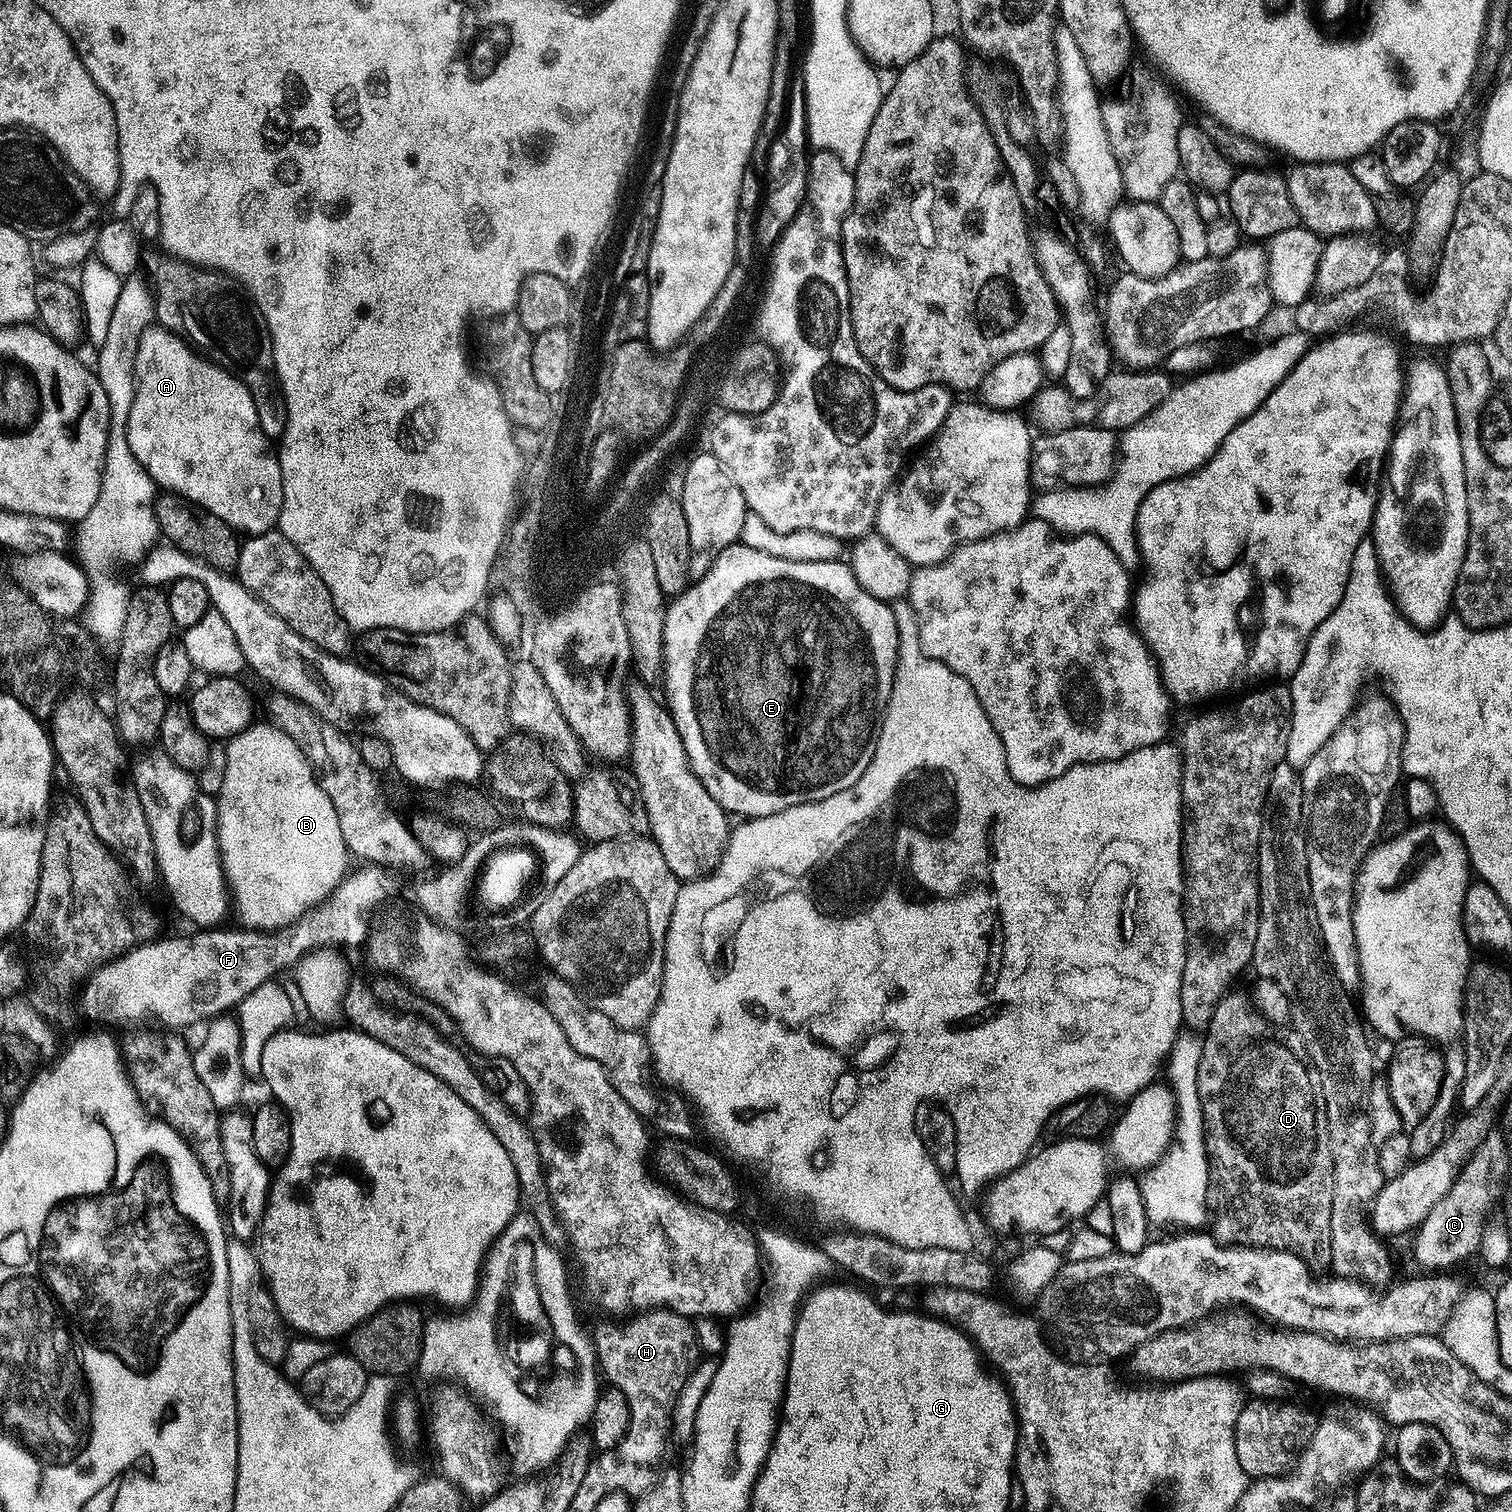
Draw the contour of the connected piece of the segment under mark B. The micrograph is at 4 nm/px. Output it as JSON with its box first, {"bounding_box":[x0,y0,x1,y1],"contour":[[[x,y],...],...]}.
{"bounding_box":[214,722,350,908],"contour":[[[253,722],[227,741],[228,753],[224,756],[224,777],[220,780],[220,797],[216,800],[216,817],[214,817],[216,834],[220,841],[220,863],[224,865],[226,883],[229,889],[233,886],[242,886],[242,890],[246,890],[248,900],[244,902],[248,902],[248,908],[252,898],[256,898],[256,892],[248,892],[248,890],[256,890],[256,884],[322,884],[324,890],[328,888],[333,893],[341,887],[340,879],[348,868],[348,860],[350,861],[350,853],[346,842],[343,841],[333,803],[327,798],[326,790],[320,785],[317,773],[312,771],[302,750],[298,750],[296,743],[286,733],[272,727],[271,723],[263,723]]]}

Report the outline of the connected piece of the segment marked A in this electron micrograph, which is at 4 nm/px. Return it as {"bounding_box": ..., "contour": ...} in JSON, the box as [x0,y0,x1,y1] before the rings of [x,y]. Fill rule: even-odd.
{"bounding_box":[128,326,284,534],"contour":[[[159,326],[147,328],[140,335],[138,342],[138,354],[134,369],[136,393],[134,402],[130,406],[130,418],[128,419],[128,441],[130,450],[134,450],[134,458],[138,458],[138,462],[142,462],[142,466],[148,471],[152,481],[161,489],[182,496],[192,504],[197,504],[199,508],[205,508],[210,514],[222,518],[222,522],[226,522],[237,533],[255,534],[273,531],[277,527],[284,501],[282,498],[282,470],[280,469],[279,455],[274,451],[273,441],[262,430],[262,426],[258,426],[258,410],[254,410],[254,398],[250,394],[250,390],[246,390],[240,377],[235,376],[232,372],[227,372],[225,368],[213,364],[211,360],[201,355],[183,335],[177,334],[167,327],[164,328],[159,328]]]}

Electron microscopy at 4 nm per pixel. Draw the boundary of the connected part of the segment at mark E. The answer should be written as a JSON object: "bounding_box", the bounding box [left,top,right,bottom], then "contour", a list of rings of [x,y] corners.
{"bounding_box":[662,542,898,818],"contour":[[[743,542],[723,548],[715,553],[708,573],[693,583],[686,591],[667,605],[664,614],[664,670],[662,685],[668,691],[666,707],[682,738],[682,746],[688,755],[688,765],[694,774],[710,790],[710,798],[718,802],[724,811],[736,818],[769,816],[778,814],[790,806],[813,804],[838,790],[846,790],[862,778],[874,750],[878,746],[880,723],[892,697],[892,683],[896,677],[898,654],[898,626],[891,607],[885,601],[874,598],[858,582],[847,563],[839,564],[836,558],[818,562],[794,562],[786,558],[774,558],[774,554],[754,550]]]}

